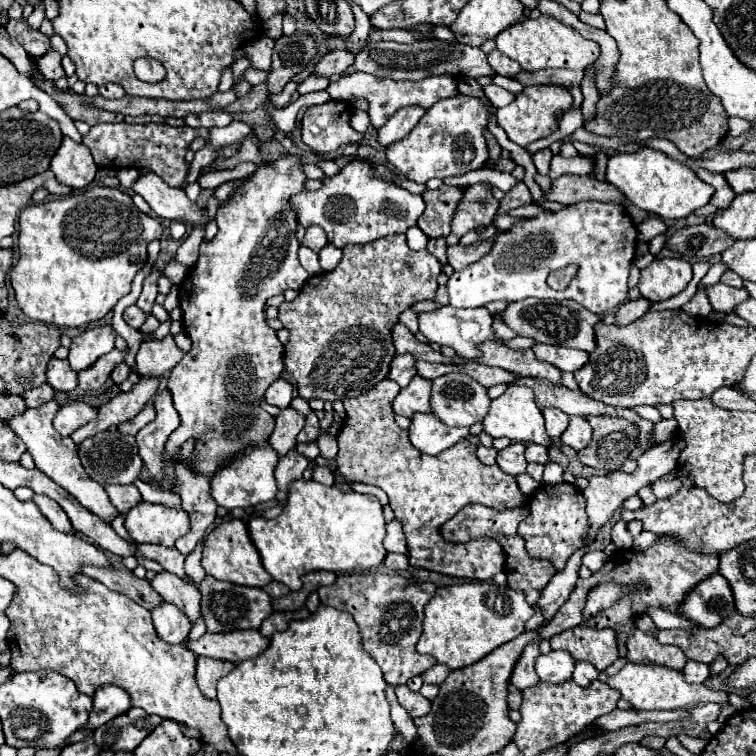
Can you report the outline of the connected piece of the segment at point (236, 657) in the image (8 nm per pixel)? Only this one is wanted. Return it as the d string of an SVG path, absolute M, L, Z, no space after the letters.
M258 630L252 632L218 632L218 634L204 634L200 640L186 642L186 648L192 650L196 656L208 656L228 662L242 662L262 654L270 644L270 638L260 636Z

